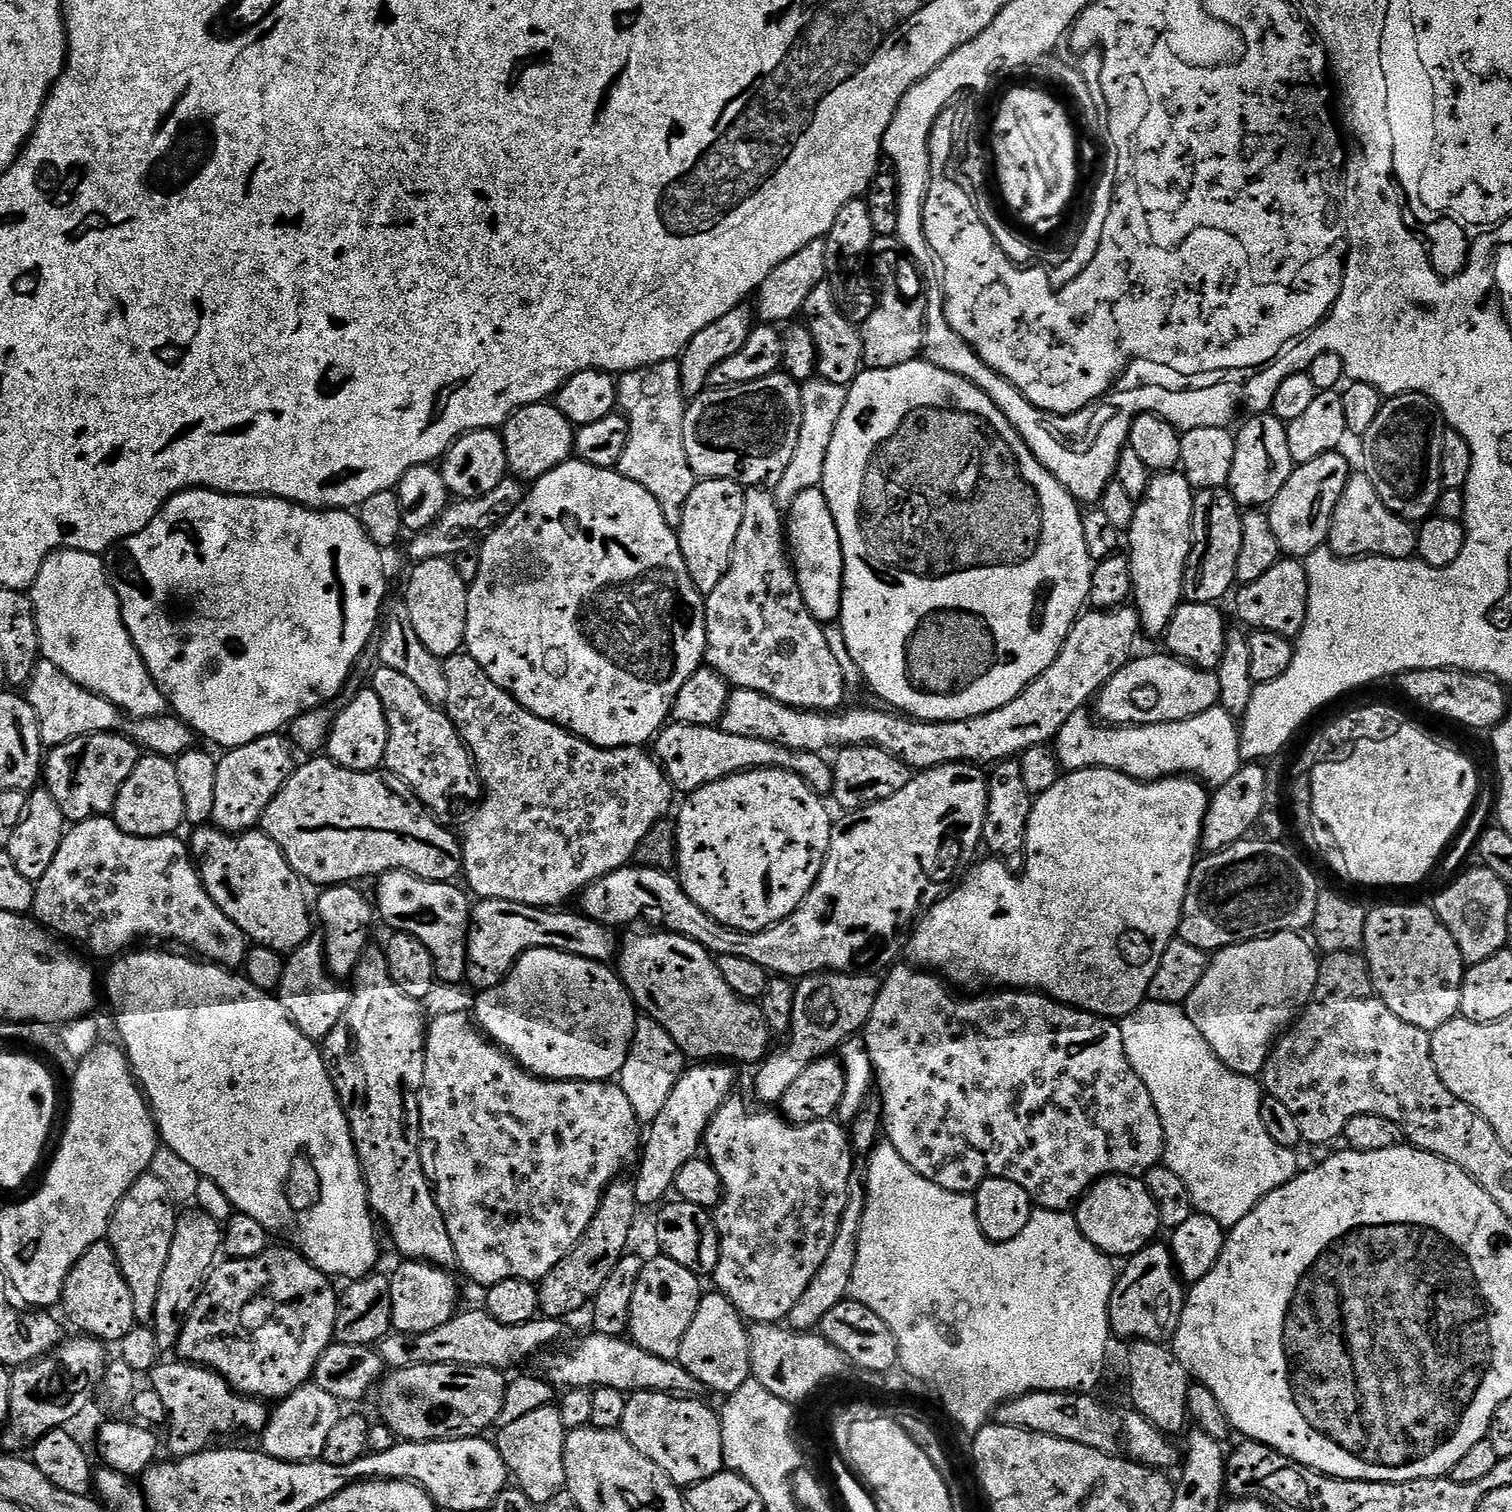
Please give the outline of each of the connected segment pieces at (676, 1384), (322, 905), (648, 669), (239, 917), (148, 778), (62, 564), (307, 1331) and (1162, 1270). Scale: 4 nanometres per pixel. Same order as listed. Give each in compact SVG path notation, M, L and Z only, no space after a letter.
M593 1331L589 1336L584 1336L569 1352L553 1351L548 1361L545 1362L544 1368L546 1379L549 1384L559 1386L564 1384L565 1389L570 1388L609 1388L610 1390L618 1390L625 1394L633 1392L667 1392L669 1394L679 1394L685 1398L691 1397L694 1390L697 1391L698 1385L692 1374L686 1374L686 1370L676 1360L667 1360L666 1358L657 1358L654 1354L647 1353L631 1339L625 1338L623 1335L607 1336L606 1334L598 1334Z
M355 883L333 884L325 887L320 897L314 900L314 916L318 921L318 928L324 931L322 943L324 945L324 964L333 980L347 981L358 966L365 948L369 947L368 931L374 920L374 904L359 892Z
M569 458L565 464L560 464L554 470L550 470L546 473L542 478L538 478L529 488L532 489L529 490L528 497L526 497L526 492L523 499L509 511L505 520L500 521L495 528L491 529L491 531L483 537L483 540L485 539L484 545L479 545L480 565L478 566L478 578L474 578L474 582L468 585L466 638L464 639L464 648L466 649L467 655L472 656L474 662L478 662L478 666L482 666L482 670L486 670L488 677L490 677L499 688L509 692L526 710L538 714L538 718L546 718L550 722L554 722L558 726L568 729L568 731L574 733L575 736L580 736L586 742L590 742L599 748L635 748L637 746L647 745L649 741L669 723L672 714L672 703L678 694L678 690L682 690L682 682L686 682L686 678L690 678L690 674L697 672L705 663L706 610L704 606L706 600L694 586L694 582L690 578L690 570L686 570L686 558L682 558L680 538L677 529L668 523L668 519L664 516L662 506L658 506L658 502L654 498L654 494L650 494L650 490L638 486L638 482L630 482L630 478L626 478L619 470L590 466L579 458Z
M200 826L190 839L190 851L193 861L198 862L200 881L206 886L210 898L242 930L253 945L269 948L281 954L301 948L314 932L314 916L310 911L310 896L304 893L305 881L286 862L286 858L271 838L263 830L249 830L239 834L223 832L215 826Z
M151 754L141 755L134 766L134 774L130 774L126 782L122 782L122 790L118 790L116 805L112 807L110 816L123 832L142 838L179 833L180 824L185 823L185 818L175 759Z
M62 548L52 552L42 562L38 578L32 583L30 599L36 612L36 625L40 639L40 654L43 659L54 662L62 674L74 678L78 686L117 704L129 717L160 716L169 711L168 701L162 690L152 680L146 662L138 654L134 642L124 625L120 599L112 588L109 569L94 552L79 552Z
M270 1246L254 1258L225 1259L223 1262L217 1263L208 1273L208 1279L204 1281L204 1287L198 1294L198 1302L194 1302L194 1310L190 1310L190 1314L184 1320L182 1332L174 1349L175 1355L179 1359L187 1360L190 1364L199 1364L202 1368L211 1368L241 1396L250 1396L261 1402L279 1402L313 1379L318 1366L318 1358L322 1358L324 1351L334 1343L334 1322L338 1314L340 1298L338 1288L335 1288L332 1284L335 1283L326 1273L318 1270L305 1256L291 1246L285 1246L285 1248Z
M1160 1243L1147 1244L1138 1254L1127 1257L1128 1265L1119 1269L1108 1303L1108 1327L1113 1337L1125 1336L1128 1342L1147 1340L1150 1344L1164 1344L1175 1336L1186 1288L1172 1262L1171 1247Z

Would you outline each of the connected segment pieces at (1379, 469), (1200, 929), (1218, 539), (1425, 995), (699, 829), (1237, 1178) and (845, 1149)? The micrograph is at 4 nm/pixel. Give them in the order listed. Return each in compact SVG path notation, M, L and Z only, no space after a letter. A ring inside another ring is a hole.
M1407 392L1401 396L1390 396L1385 399L1382 410L1378 410L1378 418L1366 430L1362 438L1364 444L1364 464L1362 471L1374 482L1374 490L1386 502L1394 514L1409 522L1423 522L1436 512L1436 503L1445 486L1442 482L1442 434L1446 425L1440 414L1440 407L1430 398L1417 392Z
M1276 838L1239 840L1221 852L1214 852L1197 859L1192 868L1192 877L1186 890L1186 898L1180 915L1179 939L1198 946L1203 952L1215 954L1222 948L1229 948L1247 940L1261 940L1275 932L1303 933L1315 922L1315 910L1322 891L1308 864L1292 848L1287 848Z
M1201 488L1195 493L1192 549L1184 575L1184 600L1190 604L1216 604L1237 587L1238 556L1242 554L1242 509L1231 488Z
M1384 904L1367 913L1365 918L1365 938L1362 955L1368 961L1368 969L1376 992L1410 1026L1418 1026L1426 1033L1434 1033L1438 1026L1457 1019L1462 998L1462 982L1466 965L1464 956L1458 950L1458 942L1446 930L1446 926L1436 916L1431 907L1424 904Z
M754 768L750 772L738 772L724 780L702 786L685 800L688 801L681 806L680 817L675 817L674 820L676 826L675 871L678 873L680 887L683 888L684 893L694 902L698 902L698 906L702 906L702 910L706 910L706 914L710 914L710 918L722 922L722 926L743 932L761 932L782 922L790 914L794 914L794 910L798 910L798 906L806 898L806 894L810 894L810 890L822 870L830 846L834 820L833 817L828 817L828 808L820 801L823 800L821 793L813 790L796 772L787 772L784 768Z
M1145 1002L1129 1016L1123 1017L1119 1026L1126 1058L1134 1074L1138 1074L1146 1090L1150 1090L1154 1110L1158 1110L1158 1118L1162 1122L1163 1167L1174 1170L1174 1174L1182 1178L1186 1190L1190 1190L1193 1209L1199 1215L1214 1218L1214 1222L1231 1230L1258 1202L1262 1202L1262 1198L1293 1180L1298 1171L1297 1153L1291 1148L1278 1146L1278 1142L1262 1130L1261 1081L1227 1068L1218 1054L1206 1046L1206 1038L1198 1034L1198 1026L1190 1022L1179 1004Z
M735 1098L725 1100L717 1112L712 1115L712 1120L709 1121L708 1127L704 1129L702 1137L703 1151L708 1151L706 1159L718 1174L722 1189L720 1203L714 1209L714 1223L717 1236L720 1239L720 1253L718 1254L718 1262L714 1273L714 1280L716 1280L714 1288L720 1295L726 1297L749 1321L758 1324L774 1324L783 1321L787 1317L789 1310L794 1306L794 1302L798 1302L798 1298L802 1298L802 1294L806 1291L806 1286L810 1286L814 1274L818 1274L818 1270L822 1266L822 1262L826 1260L826 1254L834 1242L837 1226L841 1216L844 1215L846 1207L844 1187L848 1184L850 1140L846 1135L845 1129L843 1132L839 1128L841 1125L835 1119L819 1120L809 1124L789 1124L780 1115L779 1111L769 1110L764 1106L755 1107L751 1108L744 1100L735 1100Z

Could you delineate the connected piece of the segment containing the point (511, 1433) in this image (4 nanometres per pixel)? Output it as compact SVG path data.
M549 1406L534 1410L523 1418L503 1425L501 1432L494 1436L494 1443L508 1467L509 1477L530 1502L543 1506L554 1498L554 1494L565 1491L566 1466L564 1465L564 1438L566 1430L562 1426L559 1407Z

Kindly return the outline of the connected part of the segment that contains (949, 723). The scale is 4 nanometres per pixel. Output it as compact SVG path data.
M1121 606L1118 608L1110 608L1107 610L1088 610L1081 615L1080 619L1073 624L1070 634L1066 638L1066 642L1062 646L1062 650L1058 654L1058 658L1054 658L1054 662L1042 673L1038 678L1034 678L1034 682L1030 682L1030 686L1026 686L1026 690L1022 690L1022 694L1018 694L1018 698L1014 698L1010 702L1006 702L1006 706L1002 706L993 712L987 712L981 716L975 716L969 720L918 720L909 718L904 714L897 714L892 710L883 710L879 712L876 708L851 708L845 707L843 710L805 710L802 708L791 708L782 702L778 702L774 698L770 698L766 694L762 694L758 690L750 690L749 688L732 688L728 694L728 701L726 702L726 710L722 714L719 722L719 727L723 728L726 734L742 734L742 738L762 738L766 742L774 742L781 744L783 748L792 748L796 752L818 752L821 754L827 753L827 748L831 750L849 748L855 744L873 744L882 750L886 750L890 754L897 756L903 764L908 765L913 770L923 770L926 768L937 768L943 764L962 764L970 763L977 766L992 766L997 762L1009 758L1019 757L1021 752L1025 752L1030 746L1038 746L1039 744L1048 744L1055 741L1056 735L1062 730L1062 726L1066 726L1066 722L1073 714L1081 711L1085 707L1084 703L1091 701L1093 697L1099 693L1102 685L1106 683L1123 664L1128 663L1130 657L1133 655L1132 647L1136 644L1136 635L1141 635L1142 629L1140 626L1140 613L1132 606Z

